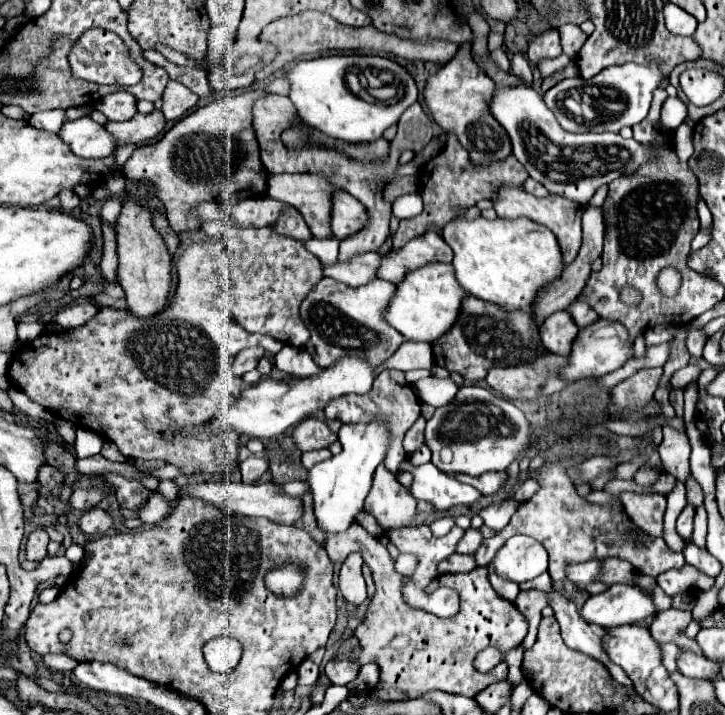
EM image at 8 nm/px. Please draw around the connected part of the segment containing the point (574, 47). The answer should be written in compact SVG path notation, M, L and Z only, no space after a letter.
M564 24L558 28L558 32L560 32L560 42L562 42L564 54L568 54L570 58L576 58L578 50L586 42L586 34L576 24Z

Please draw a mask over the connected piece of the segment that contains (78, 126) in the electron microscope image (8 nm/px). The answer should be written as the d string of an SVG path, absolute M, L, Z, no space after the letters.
M76 118L62 124L58 138L82 158L106 158L116 150L114 138L90 118Z

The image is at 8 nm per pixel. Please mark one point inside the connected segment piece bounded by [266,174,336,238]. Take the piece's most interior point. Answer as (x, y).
(310, 194)

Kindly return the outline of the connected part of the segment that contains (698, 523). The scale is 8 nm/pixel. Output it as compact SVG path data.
M698 506L698 508L696 508L692 542L694 542L698 548L706 548L706 510L704 510L704 506Z

